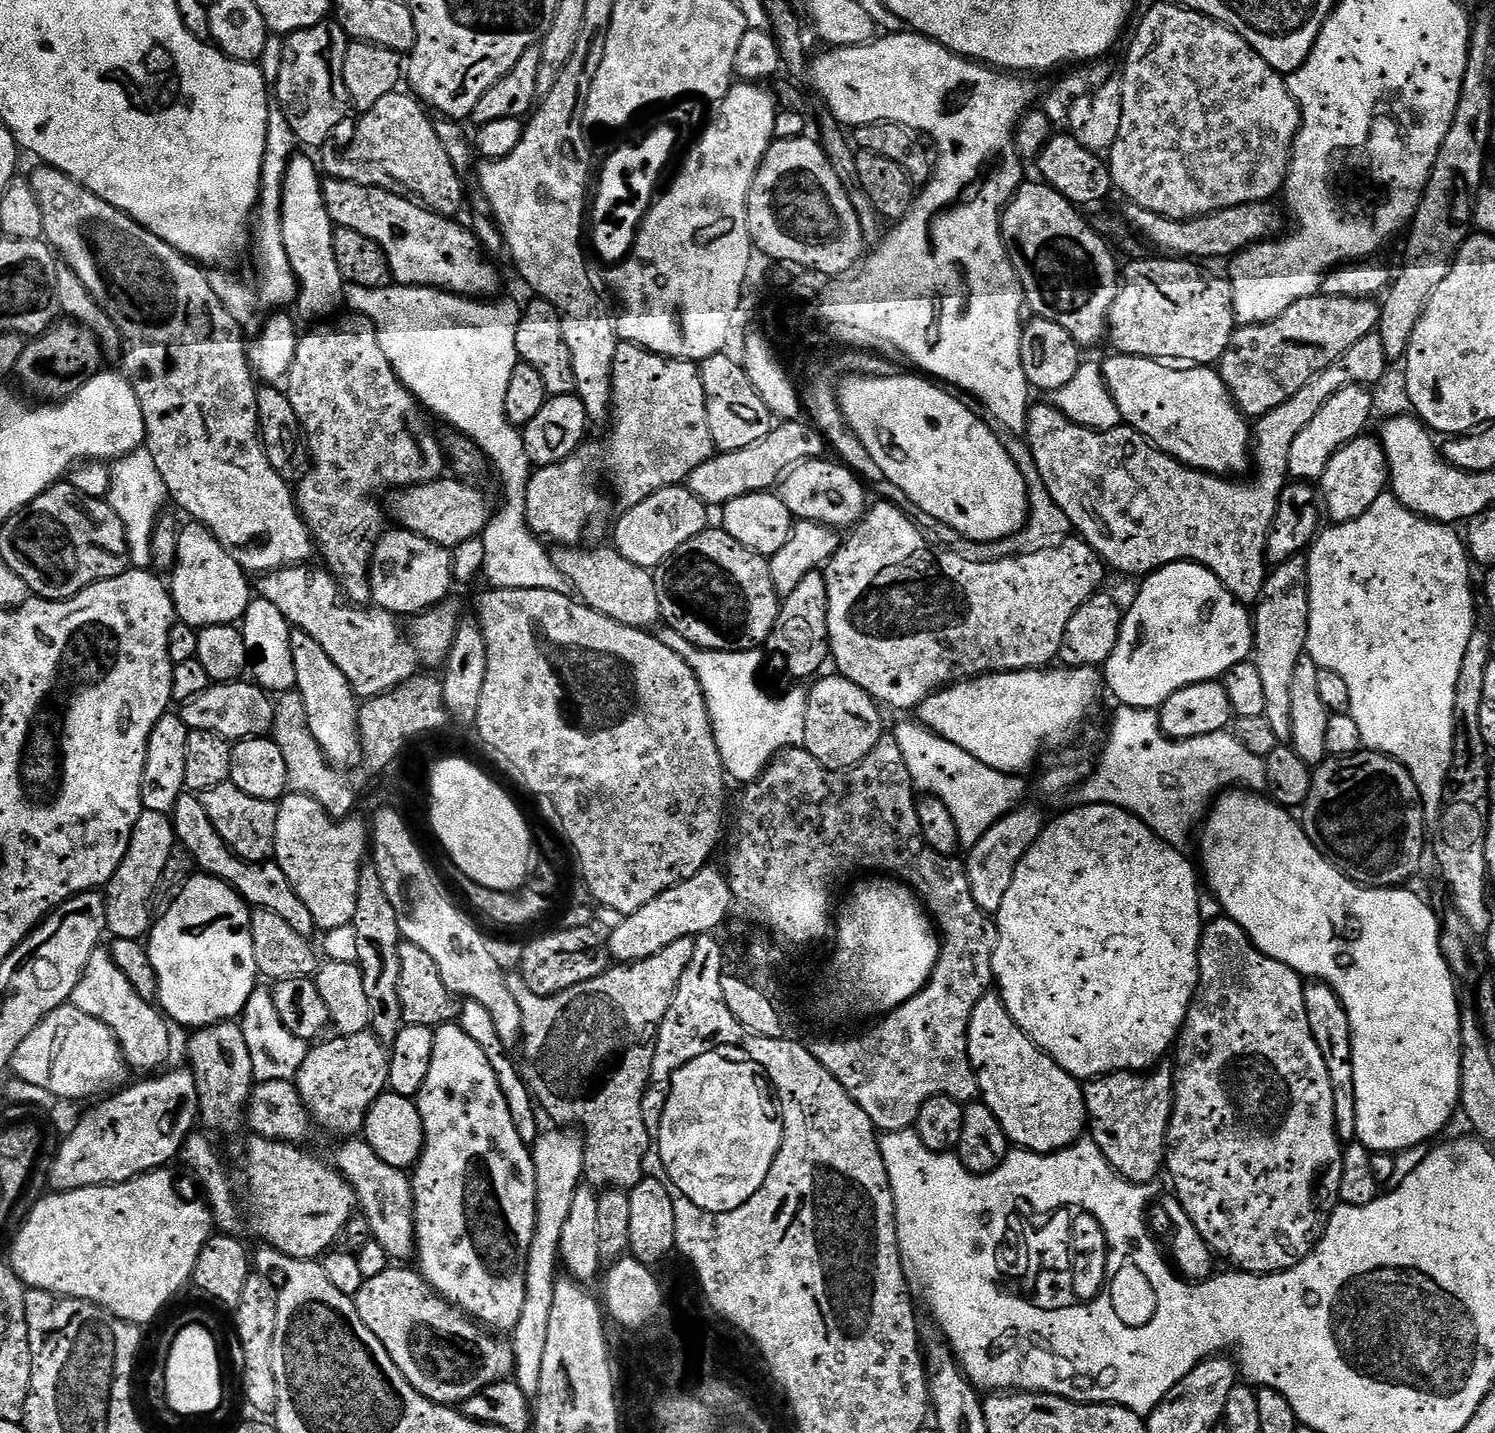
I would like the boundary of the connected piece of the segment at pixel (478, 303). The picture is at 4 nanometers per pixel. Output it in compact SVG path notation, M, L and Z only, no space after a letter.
M389 286L387 288L352 288L350 292L351 311L360 312L376 327L376 337L382 346L382 354L390 362L390 366L395 370L397 378L401 380L404 387L416 397L417 401L425 409L429 408L436 416L441 416L448 424L453 424L455 431L461 436L468 437L480 447L484 453L487 463L492 464L498 471L504 472L508 480L527 479L530 474L530 465L528 455L524 449L524 437L521 429L515 428L506 418L506 389L510 387L510 374L514 374L514 366L518 362L516 354L516 331L522 311L521 305L516 304L492 304L496 302L485 302L480 298L469 298L466 296L457 296L454 292L446 292L438 288L417 288L415 286Z

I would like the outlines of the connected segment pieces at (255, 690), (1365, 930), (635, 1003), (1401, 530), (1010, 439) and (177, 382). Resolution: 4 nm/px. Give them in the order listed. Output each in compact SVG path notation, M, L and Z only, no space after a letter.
M216 682L198 698L183 705L178 715L189 730L210 730L210 734L218 734L230 742L249 740L252 736L267 737L272 731L274 710L273 697L257 683L248 682Z
M1228 790L1223 793L1215 801L1214 807L1211 809L1210 815L1207 817L1206 825L1208 824L1208 849L1204 852L1204 868L1208 871L1208 884L1212 887L1212 892L1216 895L1218 903L1224 907L1223 915L1227 919L1238 922L1238 926L1242 926L1242 930L1252 940L1252 944L1262 954L1266 954L1270 958L1274 958L1278 962L1282 962L1286 966L1290 966L1294 971L1299 972L1301 977L1307 978L1308 980L1320 980L1326 986L1330 986L1334 990L1334 994L1338 994L1340 1001L1346 1006L1346 1014L1350 1018L1350 1030L1352 1031L1352 1061L1354 1062L1354 1090L1356 1091L1356 1140L1359 1143L1364 1144L1368 1147L1371 1153L1391 1153L1397 1154L1403 1151L1404 1148L1418 1146L1419 1144L1427 1144L1435 1141L1440 1131L1447 1126L1452 1120L1452 1115L1457 1115L1458 1105L1460 1102L1460 1079L1462 1078L1462 1034L1460 1033L1460 1017L1462 1015L1462 1007L1456 1001L1456 984L1454 979L1454 973L1451 968L1448 967L1446 958L1442 954L1440 949L1440 933L1442 931L1442 920L1432 913L1432 908L1423 900L1420 896L1415 896L1412 892L1407 892L1407 887L1401 886L1399 888L1366 888L1362 884L1356 884L1352 880L1347 880L1346 877L1332 865L1331 860L1324 855L1323 852L1319 852L1310 842L1310 838L1305 834L1301 821L1296 820L1291 811L1286 808L1281 808L1279 804L1273 802L1271 799L1265 798L1260 794L1253 794L1248 790Z
M693 937L678 938L678 942L666 946L666 950L658 950L658 954L654 954L650 958L638 960L633 964L617 963L615 966L609 966L598 978L590 978L590 982L570 986L570 990L562 990L553 996L534 994L534 990L530 990L523 979L516 978L516 980L511 981L510 987L518 1002L518 1010L522 1010L522 1026L524 1027L522 1049L524 1048L524 1056L528 1059L525 1064L522 1064L523 1080L531 1092L533 1101L538 1105L539 1111L541 1113L544 1111L553 1120L551 1122L553 1125L575 1126L577 1129L584 1128L584 1132L582 1131L584 1174L587 1183L597 1189L622 1188L630 1190L646 1175L644 1159L648 1156L648 1144L650 1148L650 1130L646 1126L646 1122L642 1122L642 1098L652 1073L652 1063L656 1053L656 1033L661 1022L666 1018L666 1010L670 1010L670 1002L676 997L678 982L682 982L682 974L686 974L686 966L690 966L690 958L694 955L695 945L696 941Z
M1391 494L1379 496L1374 506L1366 510L1366 514L1345 524L1332 524L1326 528L1315 537L1307 553L1310 622L1306 654L1314 658L1319 668L1334 670L1334 674L1346 681L1346 686L1350 689L1348 712L1354 722L1358 722L1358 734L1362 734L1363 747L1370 752L1391 756L1401 764L1414 778L1425 813L1439 813L1440 805L1444 803L1444 787L1448 785L1448 771L1454 750L1454 686L1458 686L1458 670L1462 670L1462 658L1466 654L1466 645L1470 643L1470 634L1478 627L1476 600L1472 597L1472 572L1468 569L1470 553L1461 533L1459 536L1455 527L1427 520L1417 512L1411 512Z
M1001 431L999 437L1002 446L1006 446L1006 454L1010 454L1010 458L1014 458L1028 487L1028 522L1019 532L1007 536L1004 540L996 540L992 544L974 544L971 540L961 539L958 551L962 558L966 558L966 562L994 562L1003 560L1006 556L1023 554L1029 550L1059 546L1069 539L1070 533L1073 531L1072 523L1066 518L1066 514L1062 514L1058 502L1054 502L1054 498L1050 498L1050 490L1046 490L1046 486L1042 482L1042 474L1038 474L1038 466L1034 462L1032 451L1029 450L1027 443L1015 432Z
M47 166L36 167L40 168L33 170L32 176L30 175L30 183L34 190L34 198L38 198L38 206L42 206L43 239L52 245L58 253L59 259L72 269L72 273L80 279L82 286L86 286L86 290L90 290L94 302L98 302L98 306L102 306L102 310L106 310L106 314L110 314L114 326L118 326L121 337L127 343L128 340L132 343L132 349L128 352L126 375L132 382L132 388L136 392L142 410L147 450L158 466L158 474L162 474L162 482L166 482L171 503L173 505L176 503L195 523L209 528L214 534L214 538L218 538L218 542L226 550L226 554L230 554L230 558L234 558L234 562L238 562L238 566L244 569L245 573L263 574L276 572L279 568L307 565L311 561L308 559L314 556L312 536L296 508L296 497L289 481L281 478L274 470L274 466L270 466L264 453L264 446L260 442L258 402L256 401L258 384L254 379L246 340L244 344L245 333L242 331L240 323L230 314L230 310L226 310L226 306L218 298L218 294L214 294L211 279L207 275L204 277L205 269L199 263L189 260L187 256L181 256L166 242L162 242L162 238L150 234L139 222L132 220L122 210L118 210L112 204L95 196L77 180L70 179L64 172Z

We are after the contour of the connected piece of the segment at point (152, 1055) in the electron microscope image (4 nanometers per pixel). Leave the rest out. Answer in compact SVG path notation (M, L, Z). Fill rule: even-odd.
M101 946L90 954L90 962L84 968L78 986L74 986L74 994L70 1001L82 1014L90 1014L90 1018L98 1018L114 1034L124 1051L124 1058L129 1069L148 1074L159 1064L168 1060L172 1052L172 1036L168 1033L170 1024L167 1019L149 1001L138 998L134 986L126 979L126 974L114 966L111 951Z

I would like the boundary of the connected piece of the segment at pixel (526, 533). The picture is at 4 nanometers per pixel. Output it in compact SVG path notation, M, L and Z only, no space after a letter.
M523 486L516 488L516 500L510 496L501 507L497 507L494 516L484 527L480 539L485 547L482 574L492 588L542 589L554 590L555 593L571 593L571 585L554 566L551 553L542 548L543 543L532 533L528 525L526 490Z

